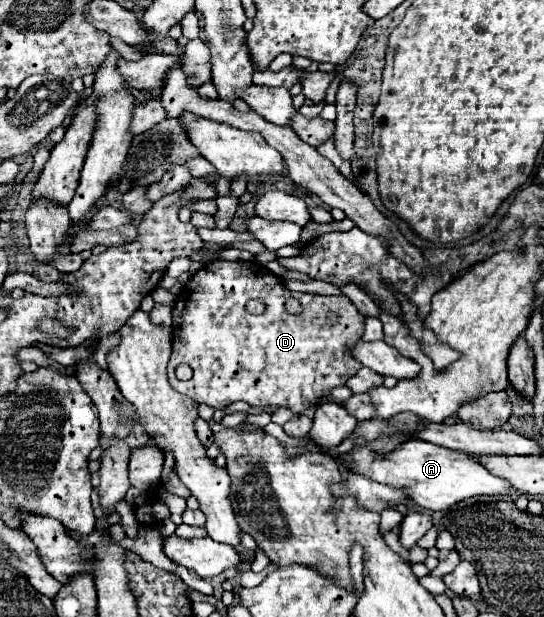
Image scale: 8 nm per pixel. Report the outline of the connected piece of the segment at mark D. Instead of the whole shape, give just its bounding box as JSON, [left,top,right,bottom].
[167,260,365,414]

